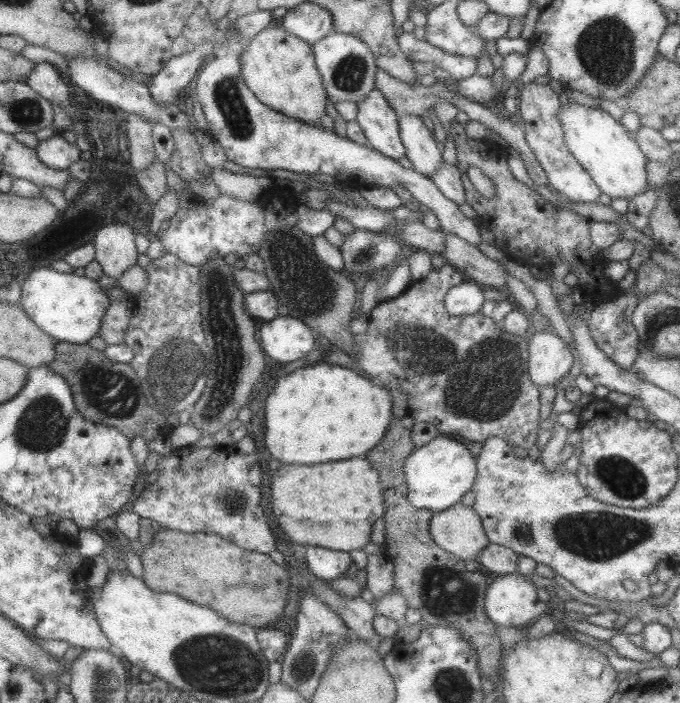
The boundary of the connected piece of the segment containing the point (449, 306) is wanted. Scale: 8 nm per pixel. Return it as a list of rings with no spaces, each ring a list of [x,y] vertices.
[[[469,281],[448,290],[443,300],[448,314],[462,316],[480,313],[486,300],[480,287],[480,284]]]

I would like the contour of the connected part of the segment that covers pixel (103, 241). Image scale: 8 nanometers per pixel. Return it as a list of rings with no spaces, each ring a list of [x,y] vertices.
[[[109,223],[94,234],[95,259],[104,275],[120,280],[138,262],[135,230],[122,223]]]

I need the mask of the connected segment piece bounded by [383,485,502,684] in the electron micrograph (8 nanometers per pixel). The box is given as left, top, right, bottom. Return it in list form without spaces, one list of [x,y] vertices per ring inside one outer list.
[[[406,485],[383,490],[384,503],[389,507],[383,517],[386,525],[385,553],[395,566],[395,581],[390,592],[401,594],[408,607],[416,608],[429,626],[444,624],[455,628],[461,637],[469,640],[484,679],[490,677],[496,684],[500,680],[498,669],[502,646],[498,626],[492,623],[485,612],[489,584],[480,570],[467,570],[464,560],[451,552],[445,552],[434,543],[429,530],[434,512],[412,507],[407,492]]]

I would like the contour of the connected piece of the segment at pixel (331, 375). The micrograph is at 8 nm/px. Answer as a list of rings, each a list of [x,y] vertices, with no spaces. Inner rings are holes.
[[[328,362],[307,365],[308,368],[298,368],[277,380],[272,394],[268,396],[265,406],[265,440],[268,450],[274,460],[284,464],[318,464],[328,460],[346,460],[354,456],[362,456],[372,450],[387,431],[390,418],[396,411],[393,395],[386,387],[364,378],[354,370]]]

